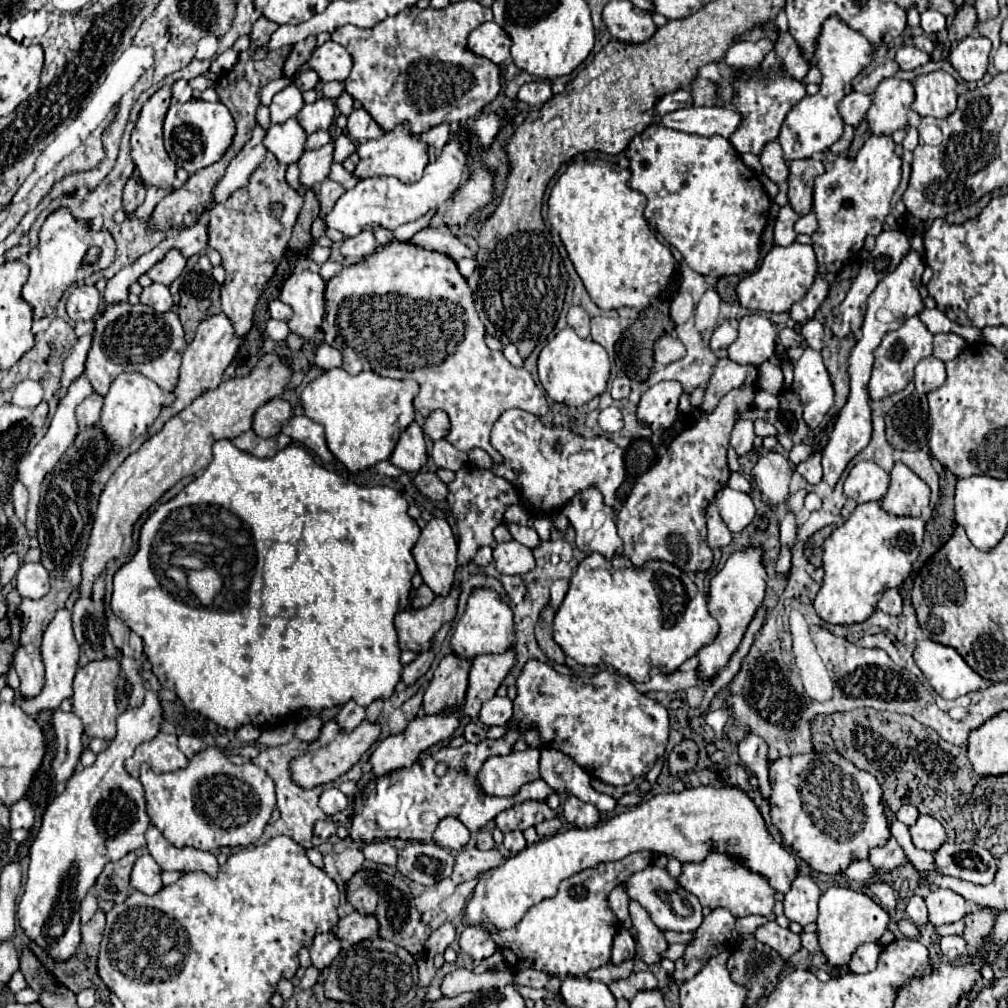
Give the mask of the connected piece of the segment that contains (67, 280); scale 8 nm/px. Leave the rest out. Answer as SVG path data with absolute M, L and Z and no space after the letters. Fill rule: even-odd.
M57 208L47 216L43 226L39 228L39 242L37 246L23 258L29 266L29 280L23 286L23 298L33 306L33 318L45 318L49 316L55 306L59 304L63 292L80 280L83 276L90 277L95 272L109 268L115 260L115 240L111 240L111 234L107 230L91 230L87 222L75 220L69 208ZM91 246L101 248L101 258L95 264L83 264L83 256Z

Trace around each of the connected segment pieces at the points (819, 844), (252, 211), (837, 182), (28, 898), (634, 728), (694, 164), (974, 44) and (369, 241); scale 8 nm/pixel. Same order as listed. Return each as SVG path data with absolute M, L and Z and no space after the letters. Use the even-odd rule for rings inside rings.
M807 752L799 756L783 756L769 764L769 780L773 786L773 794L769 798L771 822L779 830L783 844L795 850L795 854L815 872L839 874L851 864L851 860L867 860L869 848L883 846L891 836L883 812L881 784L873 774L839 756L839 752Z
M267 152L261 166L251 174L249 184L233 192L225 202L215 204L209 212L209 246L221 252L227 274L221 286L221 308L239 338L245 336L253 324L255 304L287 250L291 228L303 206L303 196L285 180L285 168L285 164L279 164L279 160ZM271 202L285 206L281 216L271 214Z
M869 136L855 158L839 156L833 166L815 178L813 212L819 228L813 232L819 274L839 274L863 248L869 234L883 230L889 204L901 180L901 158L893 152L891 136Z
M147 690L145 702L139 708L129 708L117 718L117 734L107 746L107 750L97 754L97 760L87 768L77 768L71 778L65 782L63 790L55 794L55 798L47 804L39 832L35 834L31 848L29 848L29 876L25 884L25 894L17 906L17 920L25 934L43 946L55 960L69 960L77 946L81 944L81 930L79 930L79 904L95 884L97 876L105 868L107 862L123 858L127 852L145 848L145 830L151 822L145 808L145 794L139 780L123 780L123 762L133 756L133 750L145 742L155 738L161 724L161 702L153 690Z
M527 660L515 686L517 686L517 698L513 700L513 718L505 726L489 728L487 738L501 738L509 732L509 728L525 732L523 726L533 726L539 732L543 746L555 748L571 756L583 770L587 770L591 776L611 786L625 786L633 778L645 776L653 768L657 758L665 754L669 738L667 708L661 706L657 700L637 692L637 688L617 672L599 670L597 674L591 676L573 676L573 674L559 674L553 666L541 660Z
M653 122L631 140L627 154L633 174L629 186L647 196L647 222L655 226L665 236L665 240L683 254L685 262L695 272L709 278L721 278L729 274L753 272L757 268L759 240L767 224L771 198L763 190L759 176L743 164L739 152L735 152L727 138L703 138L697 134L663 128L659 122Z
M967 36L953 46L949 62L969 82L981 80L987 72L987 60L991 52L991 40L985 36Z
M359 232L357 236L345 238L345 242L341 246L341 254L349 262L357 262L357 260L369 256L375 248L377 248L377 242L375 242L373 232Z

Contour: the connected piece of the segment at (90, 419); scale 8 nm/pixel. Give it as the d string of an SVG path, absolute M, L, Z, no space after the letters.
M91 394L87 396L79 406L77 406L77 422L79 426L93 426L99 422L101 416L101 406L103 406L103 398L99 394Z

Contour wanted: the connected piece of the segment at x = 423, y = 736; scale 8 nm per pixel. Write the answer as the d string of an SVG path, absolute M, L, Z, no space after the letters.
M449 710L445 714L437 714L437 716L419 716L419 718L413 718L409 722L409 726L397 736L387 736L385 740L379 742L377 750L371 754L369 758L369 764L371 764L371 772L375 776L385 776L387 772L393 772L393 770L399 770L399 768L407 768L411 764L415 764L415 760L419 758L419 754L423 750L427 750L429 746L441 742L441 740L447 740L453 736L455 728L459 726L459 718L461 718L461 712L459 710Z

